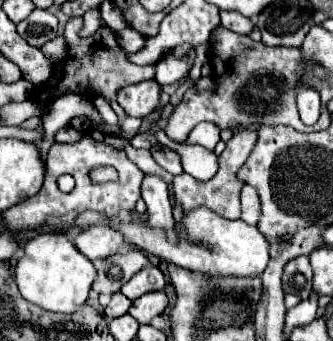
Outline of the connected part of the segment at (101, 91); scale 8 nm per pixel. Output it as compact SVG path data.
M74 16L66 22L64 26L64 40L68 46L68 56L60 62L54 64L54 72L48 78L48 82L44 82L38 92L32 96L34 102L38 104L52 104L56 98L60 98L62 94L70 92L70 94L78 94L78 96L102 96L106 102L114 102L118 90L122 90L124 86L142 82L142 80L150 80L155 76L155 64L146 66L136 66L128 60L128 54L124 52L124 48L118 44L116 40L116 32L112 28L108 28L104 22L100 24L98 32L94 32L94 36L86 36L82 38L82 16Z

